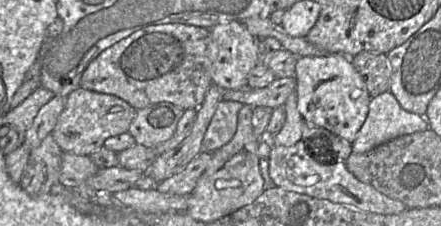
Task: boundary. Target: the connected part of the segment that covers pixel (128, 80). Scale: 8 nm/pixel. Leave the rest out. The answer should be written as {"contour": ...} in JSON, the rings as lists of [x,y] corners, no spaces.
{"contour":[[[182,23],[148,26],[118,41],[94,58],[79,86],[115,95],[136,110],[168,102],[183,109],[198,108],[212,84],[208,57],[209,29]]]}

